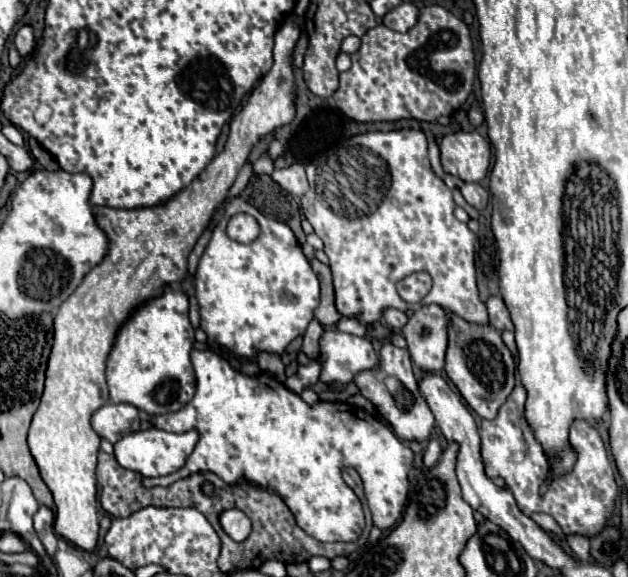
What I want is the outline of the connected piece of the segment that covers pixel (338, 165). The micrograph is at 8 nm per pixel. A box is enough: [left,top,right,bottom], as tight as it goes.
[302,129,488,325]

